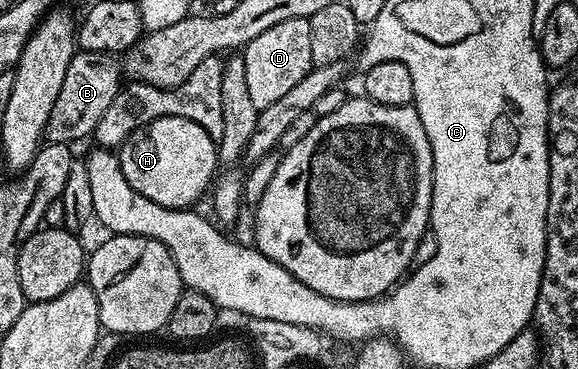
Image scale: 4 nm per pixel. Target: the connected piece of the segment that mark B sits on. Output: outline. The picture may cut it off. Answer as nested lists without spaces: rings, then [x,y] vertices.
[[[106,52],[76,55],[66,70],[58,102],[54,102],[54,110],[50,110],[48,125],[44,130],[47,143],[71,145],[72,140],[80,140],[83,136],[91,137],[102,114],[106,114],[106,109],[110,102],[114,102],[121,87],[122,64],[115,55]]]

